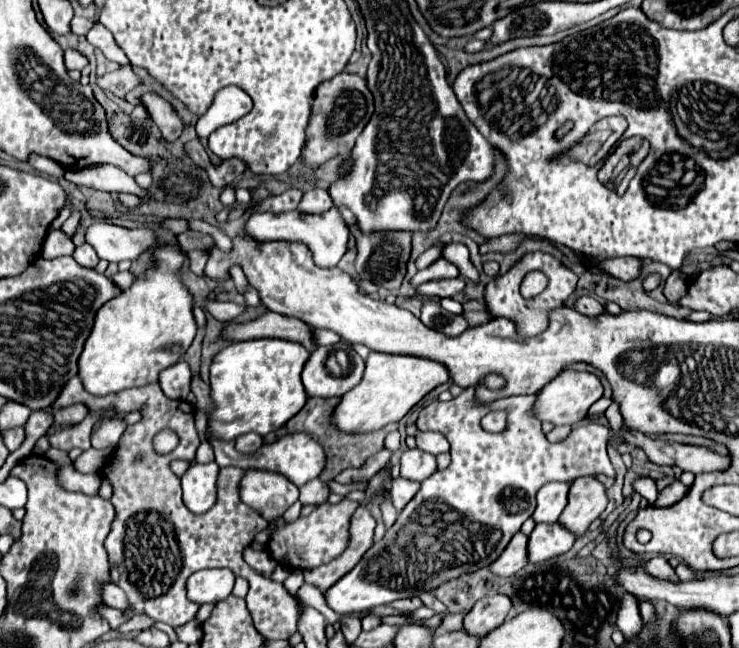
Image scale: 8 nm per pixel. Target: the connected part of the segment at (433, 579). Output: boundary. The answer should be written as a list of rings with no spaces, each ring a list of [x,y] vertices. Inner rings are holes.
[[[467,387],[451,401],[433,401],[425,409],[421,409],[417,417],[417,429],[437,431],[447,437],[447,441],[451,443],[451,465],[445,471],[437,471],[429,479],[425,479],[417,495],[399,513],[395,525],[387,529],[385,537],[379,543],[371,545],[363,559],[349,573],[345,573],[333,587],[327,589],[325,601],[335,613],[359,613],[377,605],[387,605],[397,599],[415,597],[421,591],[435,589],[465,573],[489,567],[503,553],[503,549],[507,547],[511,537],[521,529],[521,525],[533,515],[535,493],[545,483],[573,483],[581,475],[597,473],[615,477],[615,471],[607,455],[609,427],[597,423],[581,425],[575,427],[565,441],[549,443],[541,431],[541,423],[537,423],[537,419],[529,415],[529,407],[533,407],[535,395],[515,395],[495,401],[491,407],[475,407],[473,393],[475,387]],[[491,411],[507,413],[507,427],[499,433],[489,433],[481,427],[481,417],[485,417]]]

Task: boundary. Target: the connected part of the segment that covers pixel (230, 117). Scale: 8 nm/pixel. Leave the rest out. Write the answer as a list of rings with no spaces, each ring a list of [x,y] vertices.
[[[225,87],[215,95],[213,105],[209,107],[209,111],[197,121],[195,129],[201,141],[205,141],[211,131],[215,131],[217,127],[237,121],[239,117],[243,117],[247,111],[251,109],[251,97],[239,89],[239,87]]]

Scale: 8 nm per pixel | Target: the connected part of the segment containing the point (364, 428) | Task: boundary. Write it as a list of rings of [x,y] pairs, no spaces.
[[[371,351],[369,357],[365,359],[365,373],[361,381],[339,399],[339,405],[333,409],[331,421],[341,433],[377,431],[405,417],[407,411],[415,403],[419,403],[433,387],[447,381],[449,381],[449,373],[441,363],[419,357],[385,355]]]

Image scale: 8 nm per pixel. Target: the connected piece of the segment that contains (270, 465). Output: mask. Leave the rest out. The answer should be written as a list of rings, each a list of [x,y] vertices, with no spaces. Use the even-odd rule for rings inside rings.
[[[295,433],[295,435],[285,435],[279,441],[271,443],[271,445],[263,445],[259,447],[255,453],[251,455],[241,455],[235,451],[233,441],[231,443],[221,443],[217,439],[209,441],[213,451],[215,451],[215,463],[219,467],[241,467],[241,469],[257,469],[257,471],[273,471],[273,473],[281,473],[285,475],[289,481],[293,481],[297,487],[305,485],[307,481],[315,479],[321,469],[325,467],[325,453],[321,451],[321,445],[315,439],[309,439],[309,435],[305,433]]]

